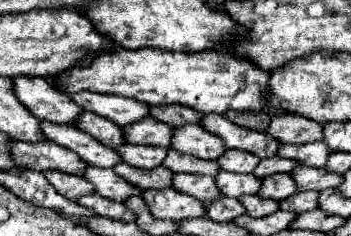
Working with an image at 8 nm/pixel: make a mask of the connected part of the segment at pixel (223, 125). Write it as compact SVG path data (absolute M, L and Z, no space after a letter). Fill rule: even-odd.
M203 115L205 121L201 121L201 125L207 131L213 131L215 135L219 135L227 149L241 149L241 151L249 151L261 159L265 157L275 157L277 149L281 147L281 143L271 137L269 133L259 133L259 131L251 131L245 127L239 127L231 121L227 121L223 115Z

